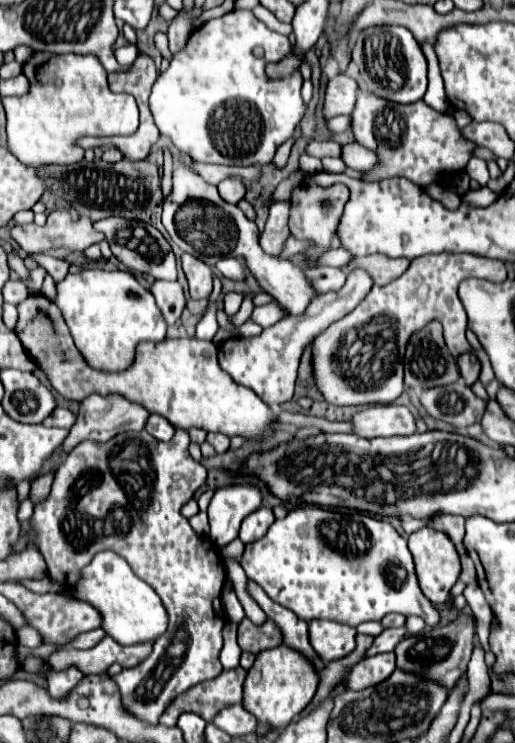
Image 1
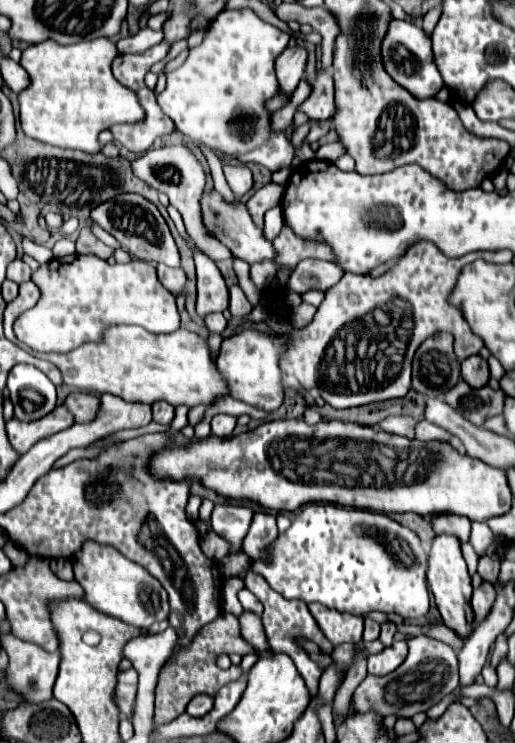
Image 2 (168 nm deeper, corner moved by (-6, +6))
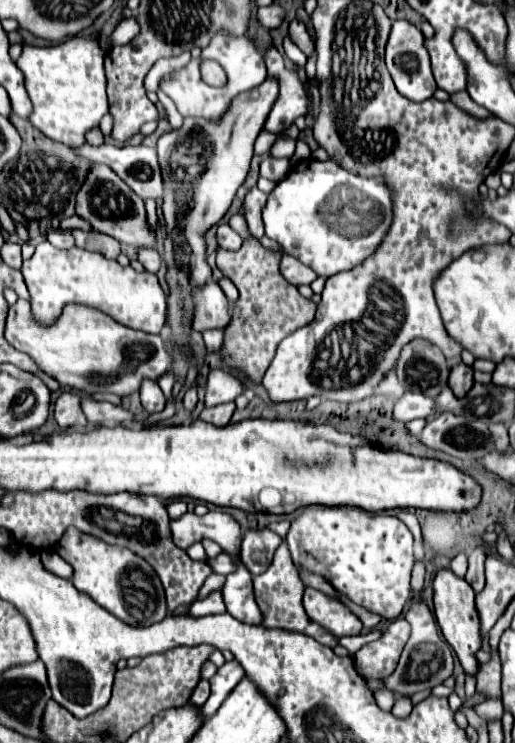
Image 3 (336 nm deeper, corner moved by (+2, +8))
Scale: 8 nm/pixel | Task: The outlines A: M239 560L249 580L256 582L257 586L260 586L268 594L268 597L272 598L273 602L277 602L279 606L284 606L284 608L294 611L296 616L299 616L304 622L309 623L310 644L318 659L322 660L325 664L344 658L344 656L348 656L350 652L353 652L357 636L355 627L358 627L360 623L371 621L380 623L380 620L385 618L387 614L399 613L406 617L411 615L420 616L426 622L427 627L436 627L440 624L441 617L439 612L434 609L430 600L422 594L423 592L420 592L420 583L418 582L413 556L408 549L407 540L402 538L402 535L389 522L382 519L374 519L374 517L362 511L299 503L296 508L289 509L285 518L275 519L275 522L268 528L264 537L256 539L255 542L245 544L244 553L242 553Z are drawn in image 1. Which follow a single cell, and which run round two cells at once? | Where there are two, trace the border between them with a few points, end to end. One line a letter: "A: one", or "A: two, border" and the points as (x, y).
A: two, border (308, 622), (312, 619), (325, 618), (354, 627)

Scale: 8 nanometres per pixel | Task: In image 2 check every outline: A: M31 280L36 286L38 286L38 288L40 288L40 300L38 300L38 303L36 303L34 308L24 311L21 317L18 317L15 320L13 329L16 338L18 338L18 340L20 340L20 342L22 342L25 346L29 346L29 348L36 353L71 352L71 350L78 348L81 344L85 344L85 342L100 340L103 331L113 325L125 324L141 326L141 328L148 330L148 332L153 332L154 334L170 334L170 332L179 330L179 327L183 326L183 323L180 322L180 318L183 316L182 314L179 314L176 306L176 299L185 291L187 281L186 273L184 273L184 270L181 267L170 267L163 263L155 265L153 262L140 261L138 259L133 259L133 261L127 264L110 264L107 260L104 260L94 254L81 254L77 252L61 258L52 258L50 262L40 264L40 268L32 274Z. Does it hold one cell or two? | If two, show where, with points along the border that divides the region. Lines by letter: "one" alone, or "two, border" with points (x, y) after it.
A: two, border (157, 265), (157, 278), (176, 297)

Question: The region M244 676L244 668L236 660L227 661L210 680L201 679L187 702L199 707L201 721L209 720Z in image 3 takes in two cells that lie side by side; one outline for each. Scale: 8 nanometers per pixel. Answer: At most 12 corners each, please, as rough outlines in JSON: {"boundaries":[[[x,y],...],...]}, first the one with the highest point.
{"boundaries":[[[236,660],[227,661],[209,680],[211,694],[199,707],[209,720],[244,676]],[[201,679],[187,702],[201,707],[211,694],[209,680]]]}

